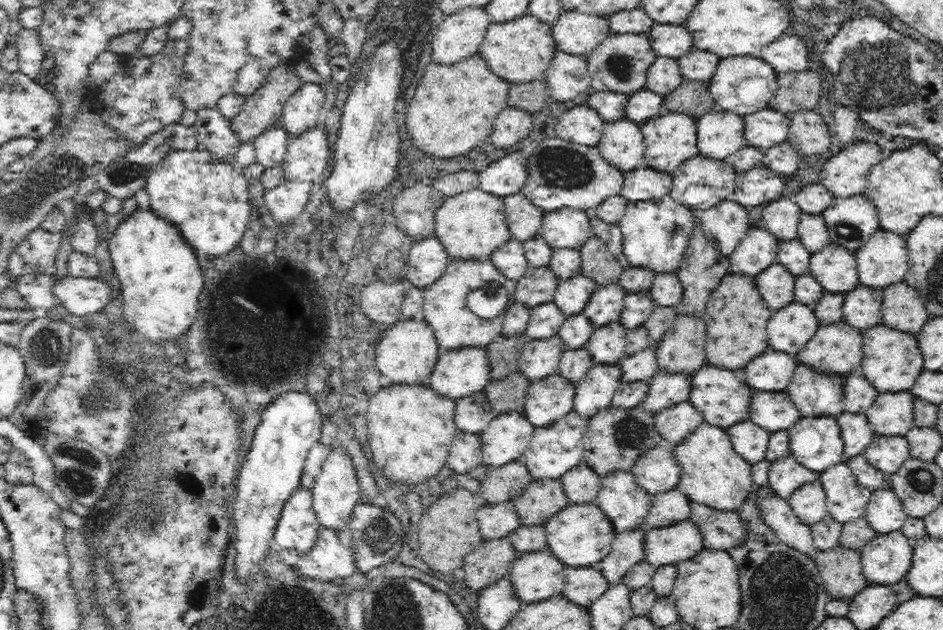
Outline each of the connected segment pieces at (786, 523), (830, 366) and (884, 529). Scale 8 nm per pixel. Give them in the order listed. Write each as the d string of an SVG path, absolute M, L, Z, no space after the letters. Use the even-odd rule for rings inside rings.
M774 495L773 499L766 499L761 508L765 509L766 524L774 529L778 540L813 560L818 550L813 539L812 527L802 523L794 515L788 507L787 499Z
M844 320L825 327L819 326L815 335L794 356L795 367L808 368L820 375L838 375L844 379L850 373L860 370L862 360L860 346L862 346L862 334Z
M882 488L871 493L864 517L878 535L901 530L907 519L900 499L896 497L891 488Z

